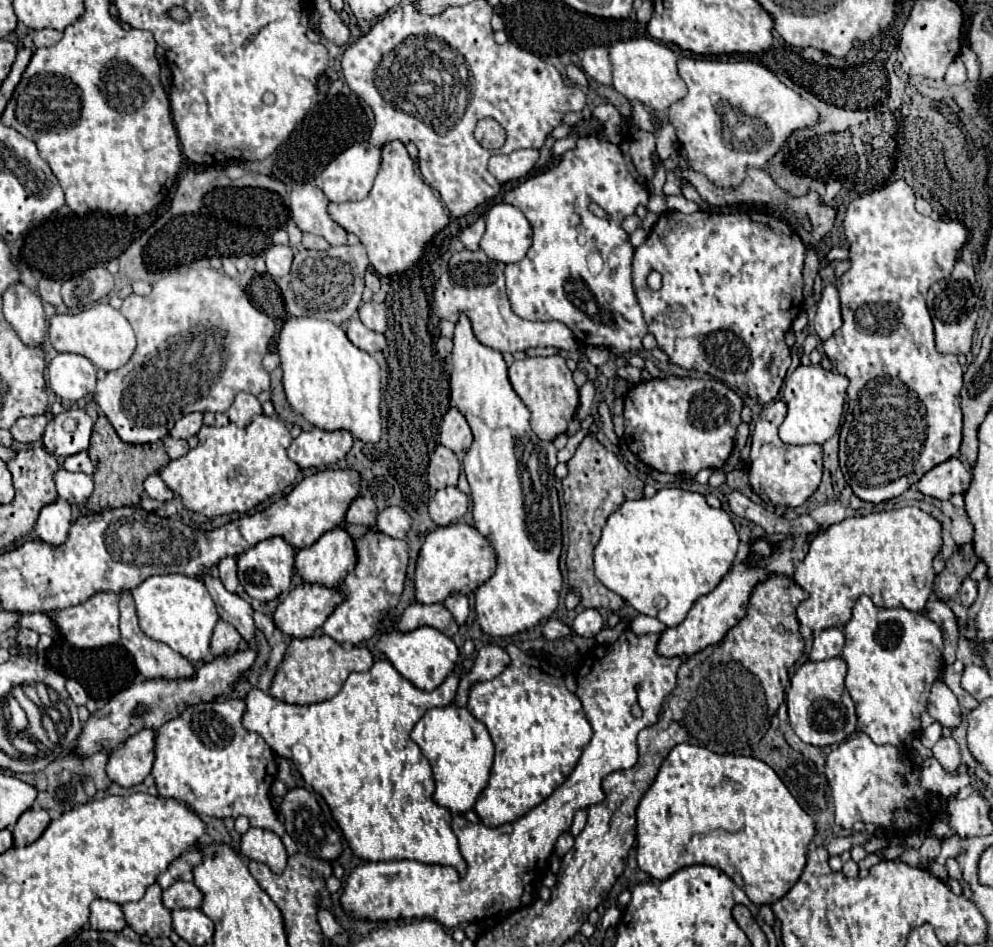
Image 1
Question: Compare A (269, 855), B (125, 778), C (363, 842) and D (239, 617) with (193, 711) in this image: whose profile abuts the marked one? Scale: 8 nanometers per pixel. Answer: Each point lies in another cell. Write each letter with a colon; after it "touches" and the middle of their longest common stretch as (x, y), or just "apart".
A: touches (267, 830)
B: touches (153, 750)
C: touches (253, 731)
D: apart

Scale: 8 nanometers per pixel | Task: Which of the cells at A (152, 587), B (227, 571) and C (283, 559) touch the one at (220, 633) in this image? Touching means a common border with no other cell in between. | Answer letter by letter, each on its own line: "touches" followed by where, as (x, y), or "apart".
A: touches (211, 635)
B: apart
C: apart

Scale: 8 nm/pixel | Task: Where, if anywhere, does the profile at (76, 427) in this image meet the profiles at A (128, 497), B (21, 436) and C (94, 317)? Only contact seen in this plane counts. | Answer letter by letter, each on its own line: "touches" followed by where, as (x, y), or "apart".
A: touches (90, 435)
B: touches (44, 432)
C: apart

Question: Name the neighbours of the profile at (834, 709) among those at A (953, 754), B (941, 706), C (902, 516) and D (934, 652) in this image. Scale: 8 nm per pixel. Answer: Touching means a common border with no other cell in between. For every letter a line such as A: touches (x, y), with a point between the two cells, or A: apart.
A: apart
B: apart
C: touches (828, 628)
D: touches (845, 677)

